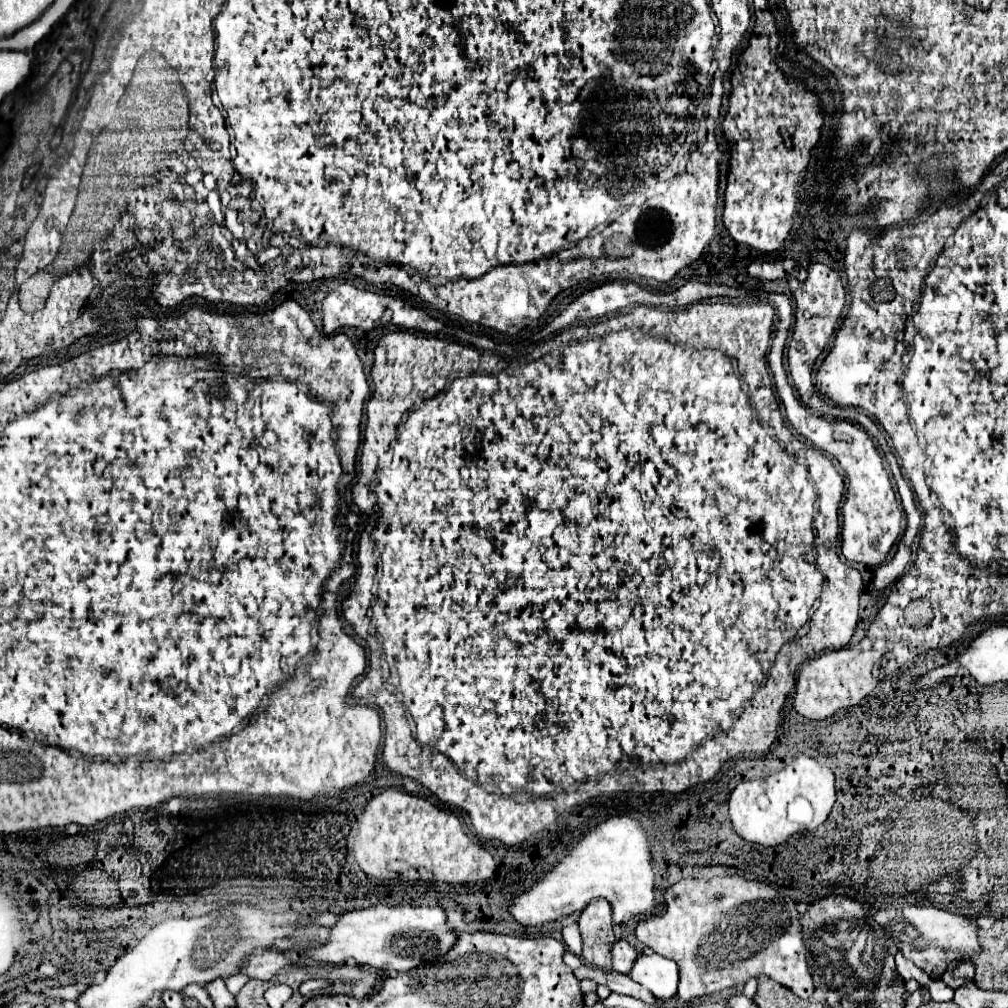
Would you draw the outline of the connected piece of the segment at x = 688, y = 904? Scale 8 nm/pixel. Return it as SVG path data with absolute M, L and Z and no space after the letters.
M739 875L711 877L711 879L683 879L683 881L679 881L679 883L675 883L675 885L671 885L671 887L667 889L667 893L665 893L665 903L667 903L665 913L641 921L641 923L637 925L637 929L635 929L635 935L637 935L637 939L639 939L643 945L651 947L655 953L659 953L659 955L663 955L663 957L673 959L673 961L679 965L679 977L681 977L681 981L679 981L679 991L677 991L677 999L675 999L679 1007L685 1007L685 1005L689 1005L689 1003L701 999L701 995L707 997L707 991L709 991L709 987L711 987L711 983L713 983L713 975L715 975L715 979L721 979L721 991L719 991L719 993L729 991L729 989L733 989L733 987L737 987L737 985L743 985L749 977L757 977L757 975L767 975L767 977L775 979L777 983L781 983L783 987L791 989L791 991L793 991L797 997L801 997L801 999L807 999L807 997L813 993L815 987L813 987L813 977L811 977L811 973L809 973L807 959L805 959L807 949L805 949L805 943L803 943L801 913L797 911L797 903L795 903L791 897L781 897L779 891L777 891L773 885L769 885L769 883L765 883L765 881L749 881L749 879L739 877Z

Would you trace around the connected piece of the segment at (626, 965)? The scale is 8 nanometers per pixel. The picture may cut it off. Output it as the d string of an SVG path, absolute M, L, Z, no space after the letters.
M623 939L615 941L615 945L613 945L613 969L617 973L627 975L637 957L639 957L639 953L637 953L637 949L631 943L627 943Z

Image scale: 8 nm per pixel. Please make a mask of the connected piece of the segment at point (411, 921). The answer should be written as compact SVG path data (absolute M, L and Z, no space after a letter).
M375 905L351 913L343 913L331 927L329 941L321 947L309 949L307 955L319 963L343 965L347 959L359 965L385 971L411 971L421 963L427 963L445 955L457 941L455 931L447 923L447 915L441 907L385 907Z

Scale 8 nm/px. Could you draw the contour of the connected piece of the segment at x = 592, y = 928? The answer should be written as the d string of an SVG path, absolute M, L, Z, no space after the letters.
M597 899L581 911L577 921L583 939L583 959L599 969L611 969L611 913L611 903Z

